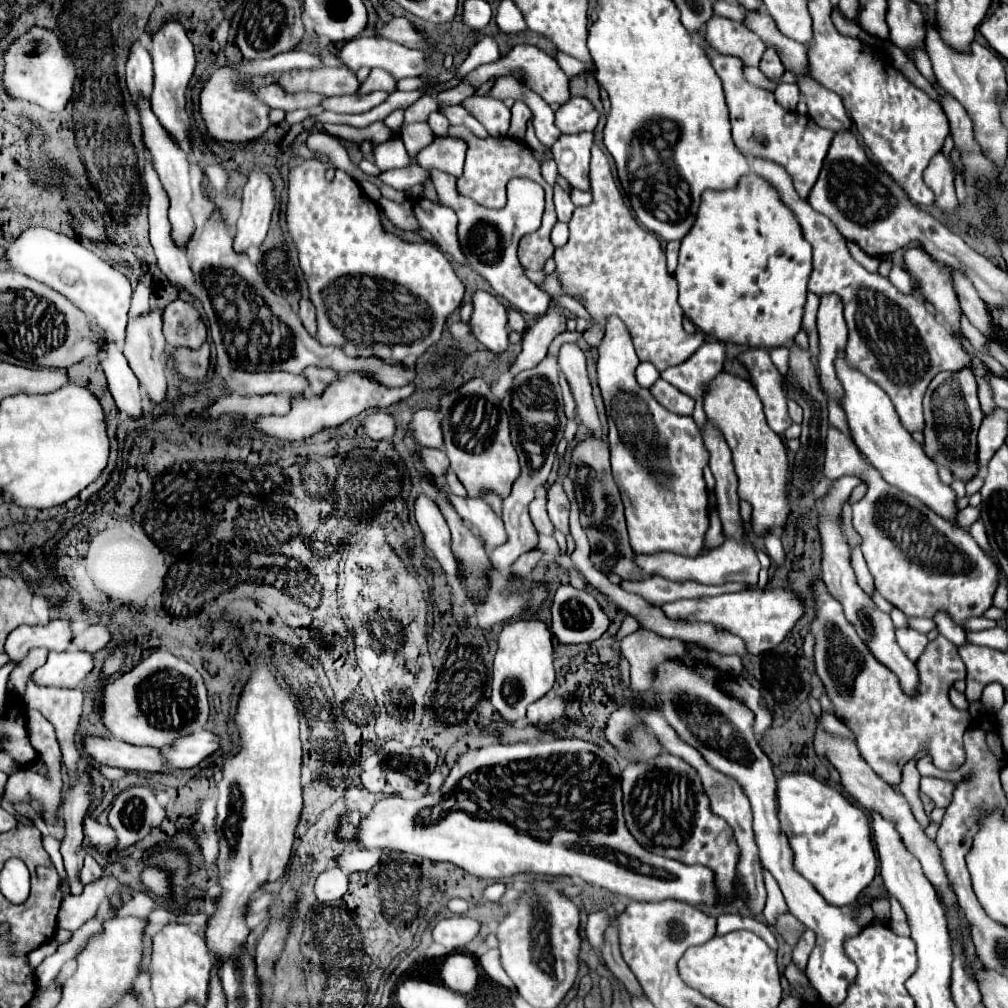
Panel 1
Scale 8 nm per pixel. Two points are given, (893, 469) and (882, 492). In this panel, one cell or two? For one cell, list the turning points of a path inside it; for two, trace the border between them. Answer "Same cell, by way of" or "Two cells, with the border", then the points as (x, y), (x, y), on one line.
Two cells, with the border (865, 458), (871, 466), (874, 466), (881, 473), (885, 482), (922, 502)

